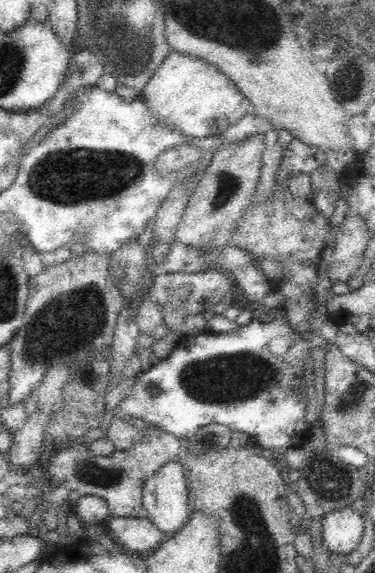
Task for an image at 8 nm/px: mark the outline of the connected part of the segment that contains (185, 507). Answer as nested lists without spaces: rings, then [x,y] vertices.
[[[170,461],[165,463],[154,475],[151,475],[143,485],[143,506],[147,511],[147,517],[166,536],[172,535],[182,529],[188,521],[192,511],[188,501],[189,489],[184,479],[183,462]]]

